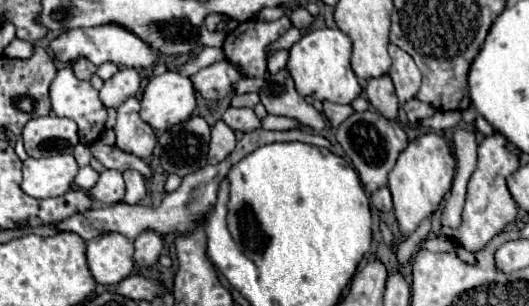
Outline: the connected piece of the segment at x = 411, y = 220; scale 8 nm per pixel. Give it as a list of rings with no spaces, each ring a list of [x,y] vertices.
[[[424,133],[416,137],[400,153],[394,169],[388,173],[388,189],[394,199],[394,213],[396,213],[398,229],[404,237],[410,237],[424,219],[428,219],[440,209],[444,197],[448,195],[452,187],[454,169],[456,169],[456,161],[450,153],[450,147],[444,141],[444,137],[436,133]]]

